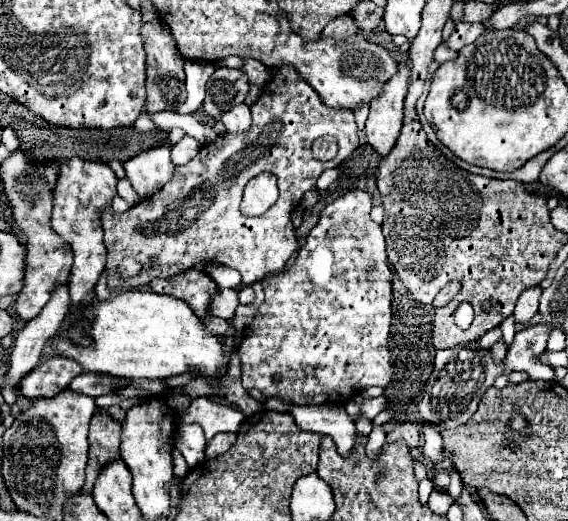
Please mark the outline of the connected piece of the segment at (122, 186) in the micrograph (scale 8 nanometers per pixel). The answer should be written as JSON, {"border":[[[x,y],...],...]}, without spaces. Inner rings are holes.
{"border":[[[119,179],[119,181],[117,181],[117,193],[119,193],[123,199],[127,199],[129,203],[139,203],[139,195],[135,193],[135,189],[131,187],[131,183],[129,183],[127,179]]]}

